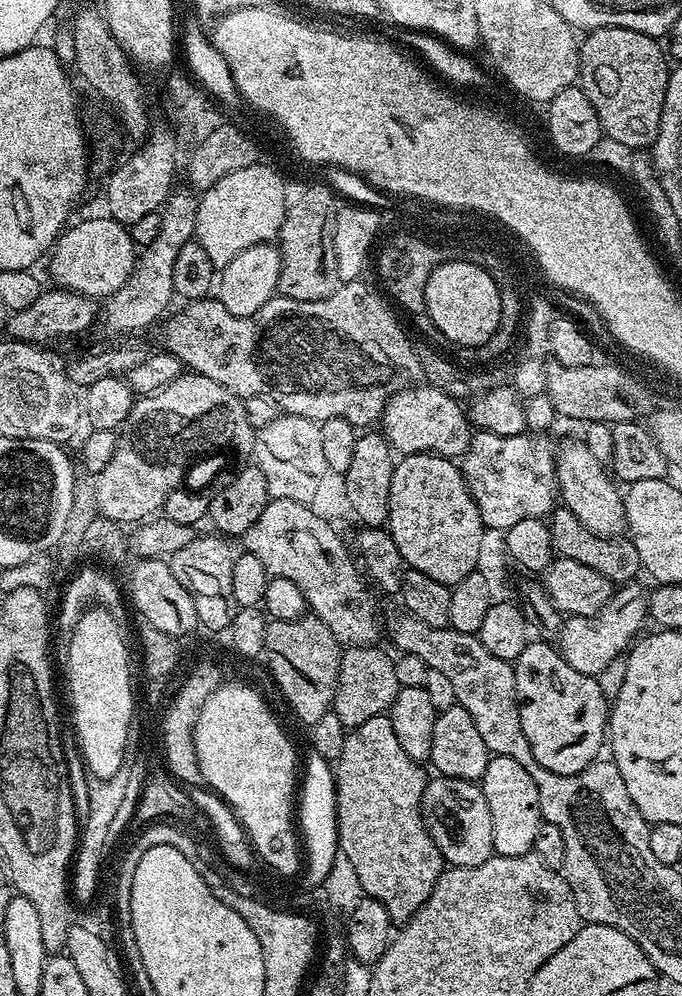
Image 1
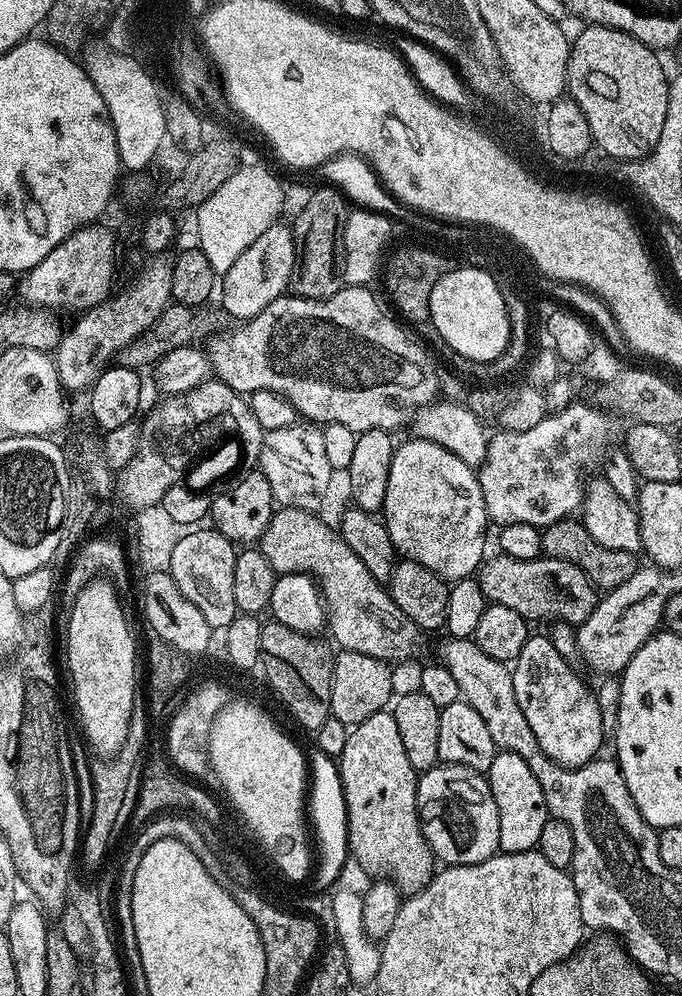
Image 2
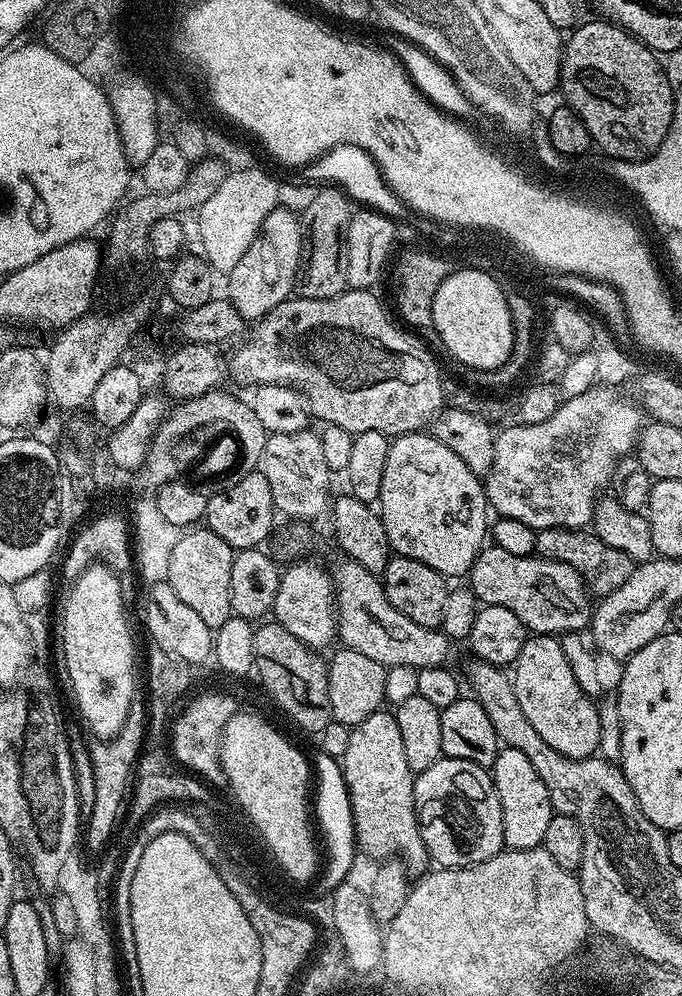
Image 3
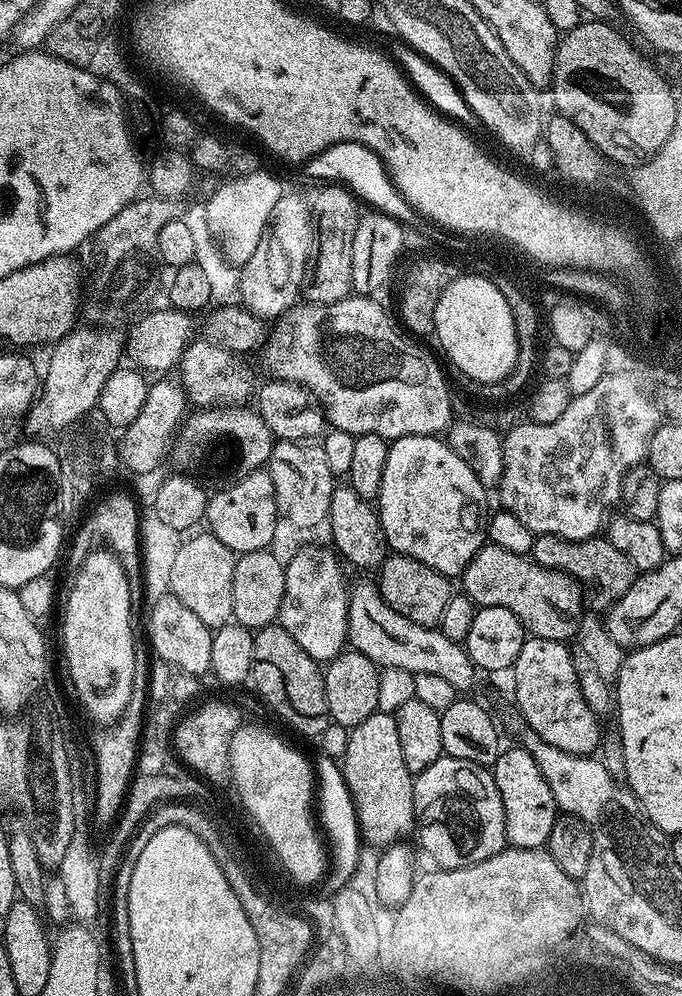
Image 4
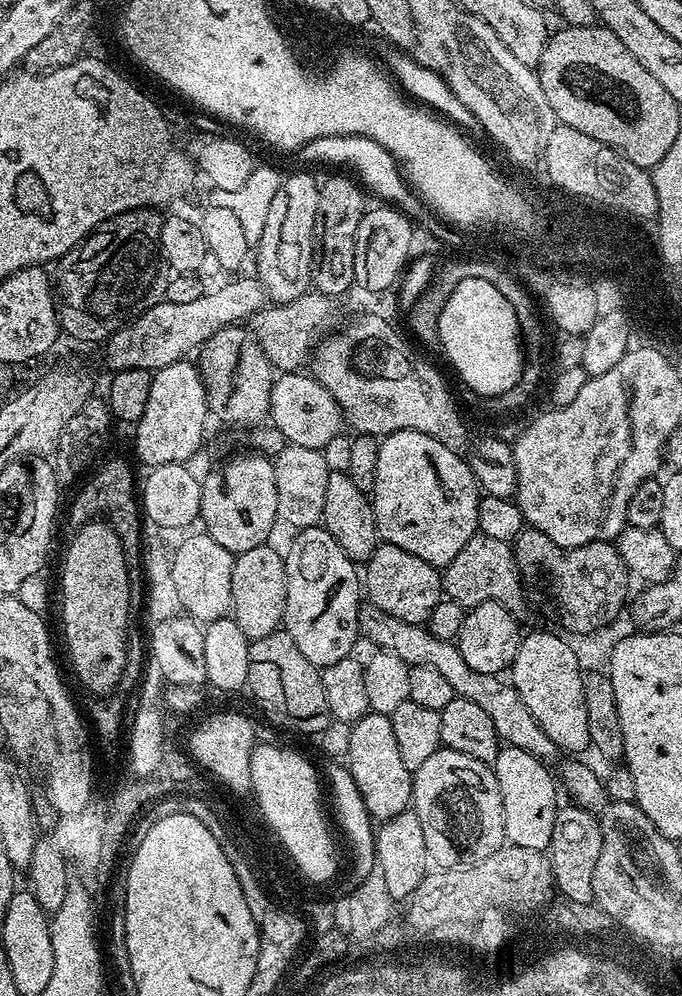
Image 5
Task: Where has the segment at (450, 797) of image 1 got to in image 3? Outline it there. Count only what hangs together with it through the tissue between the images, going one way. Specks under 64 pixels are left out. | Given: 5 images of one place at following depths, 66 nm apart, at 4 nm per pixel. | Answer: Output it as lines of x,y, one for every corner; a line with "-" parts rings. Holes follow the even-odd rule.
443,755
438,762
434,762
434,766
430,766
430,770
422,770
415,777
414,806
422,842
429,857
441,868
469,868
505,851
502,806
498,802
498,794
489,769
474,762
466,762
462,758

